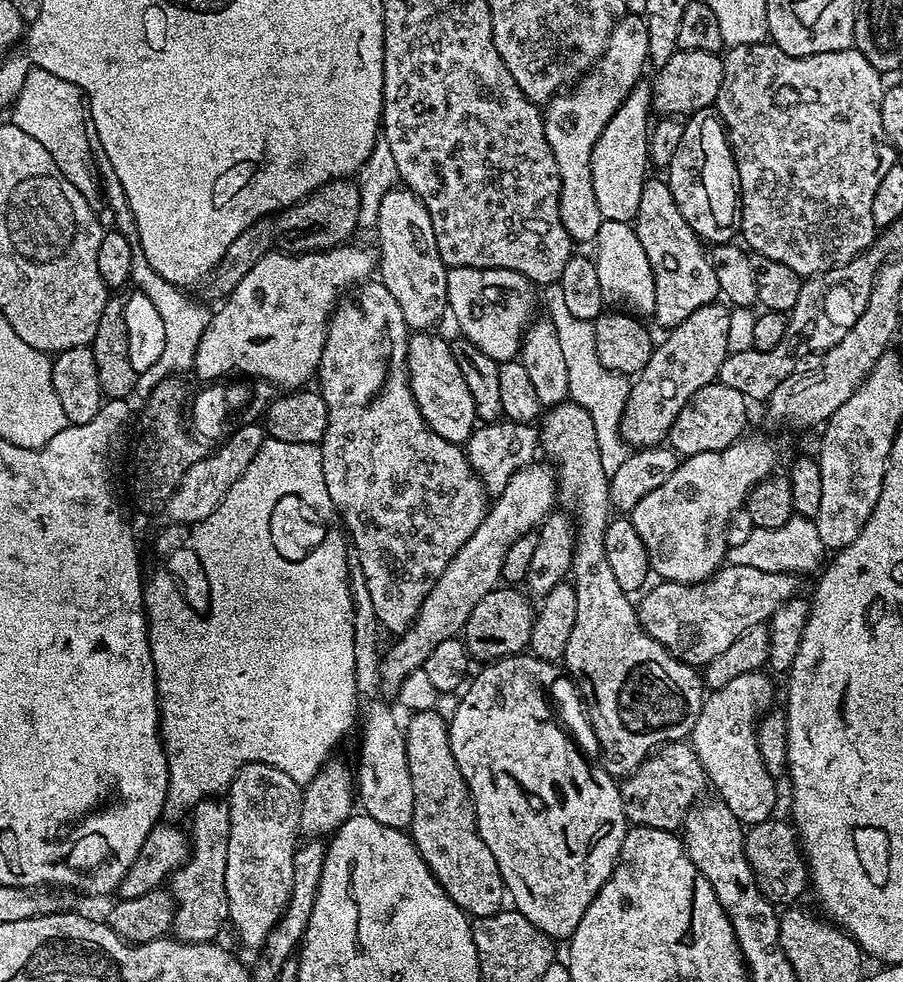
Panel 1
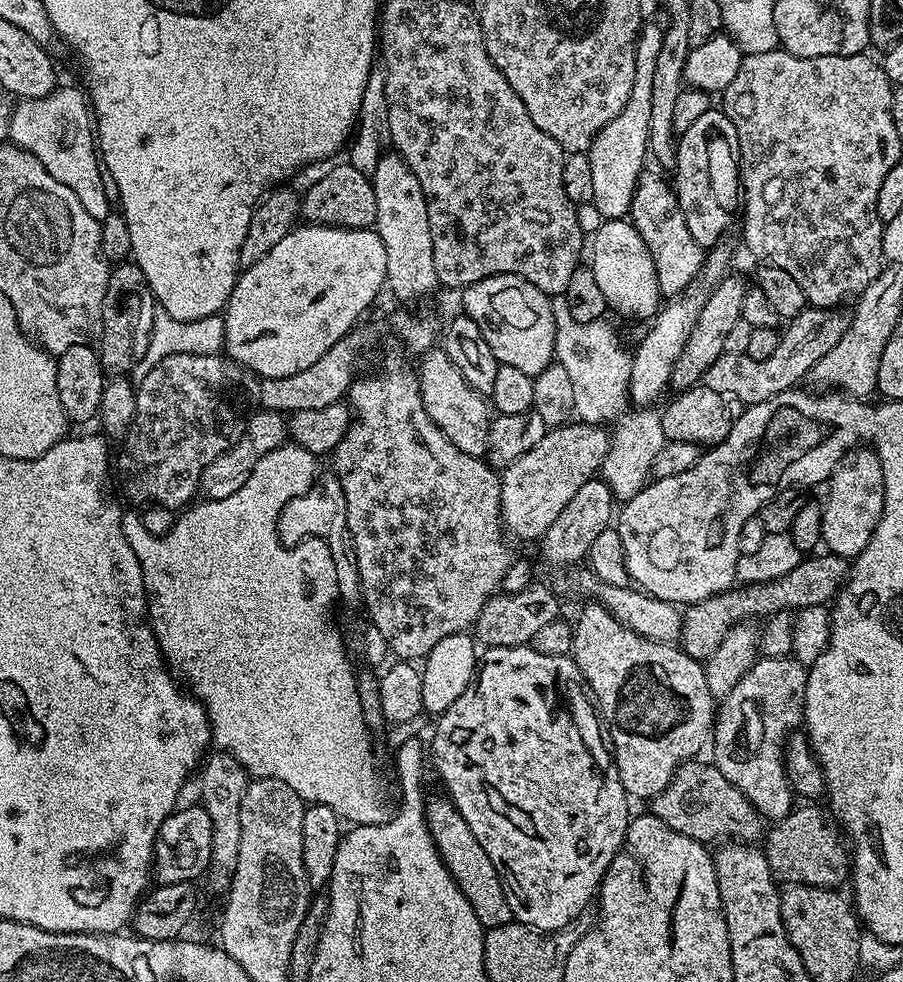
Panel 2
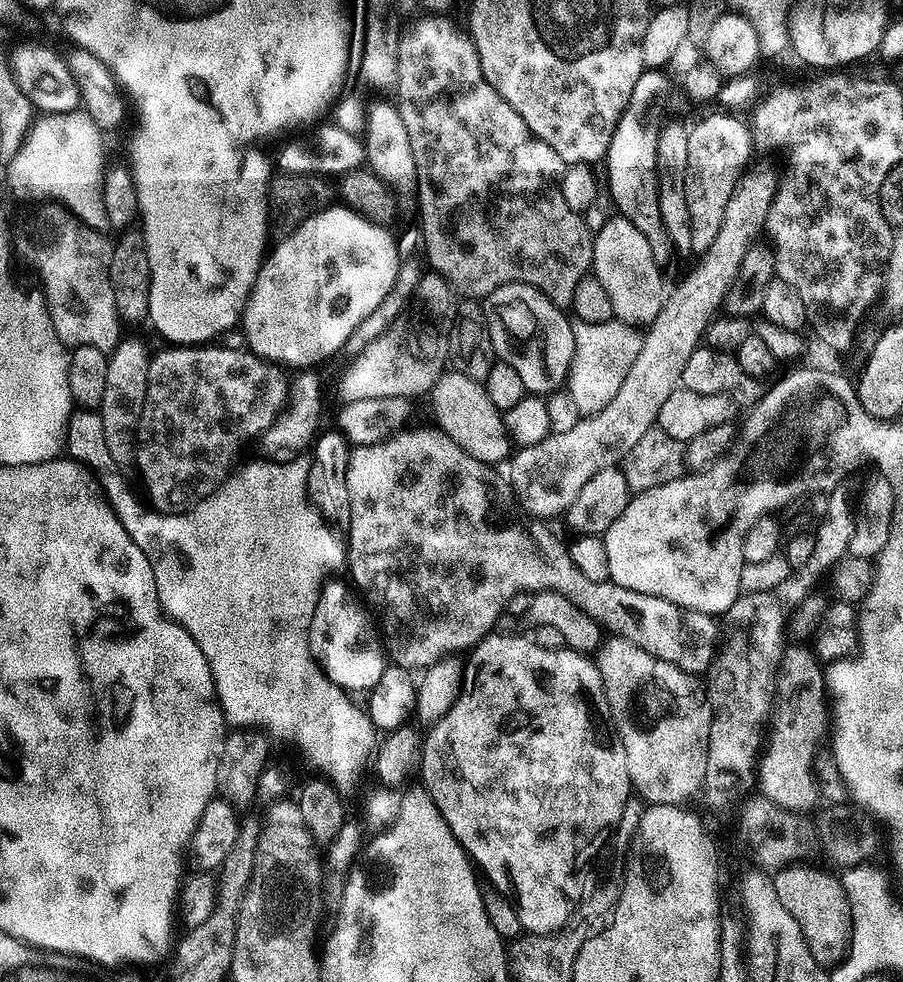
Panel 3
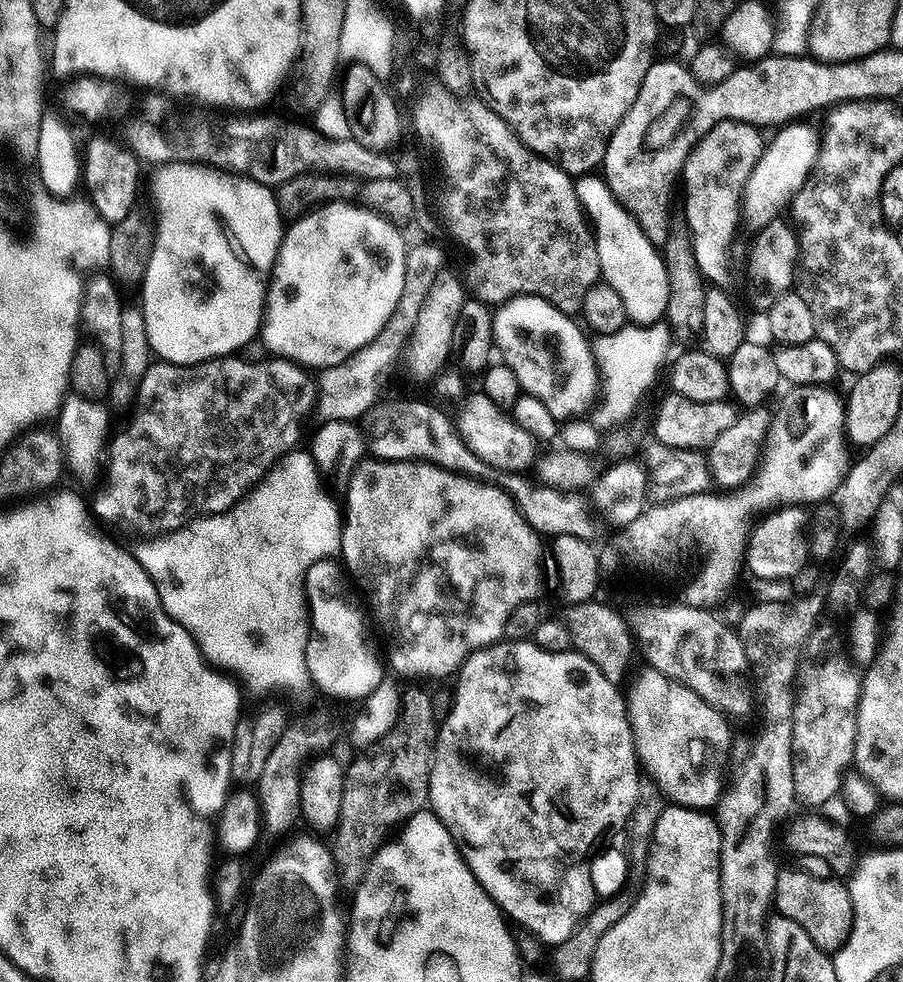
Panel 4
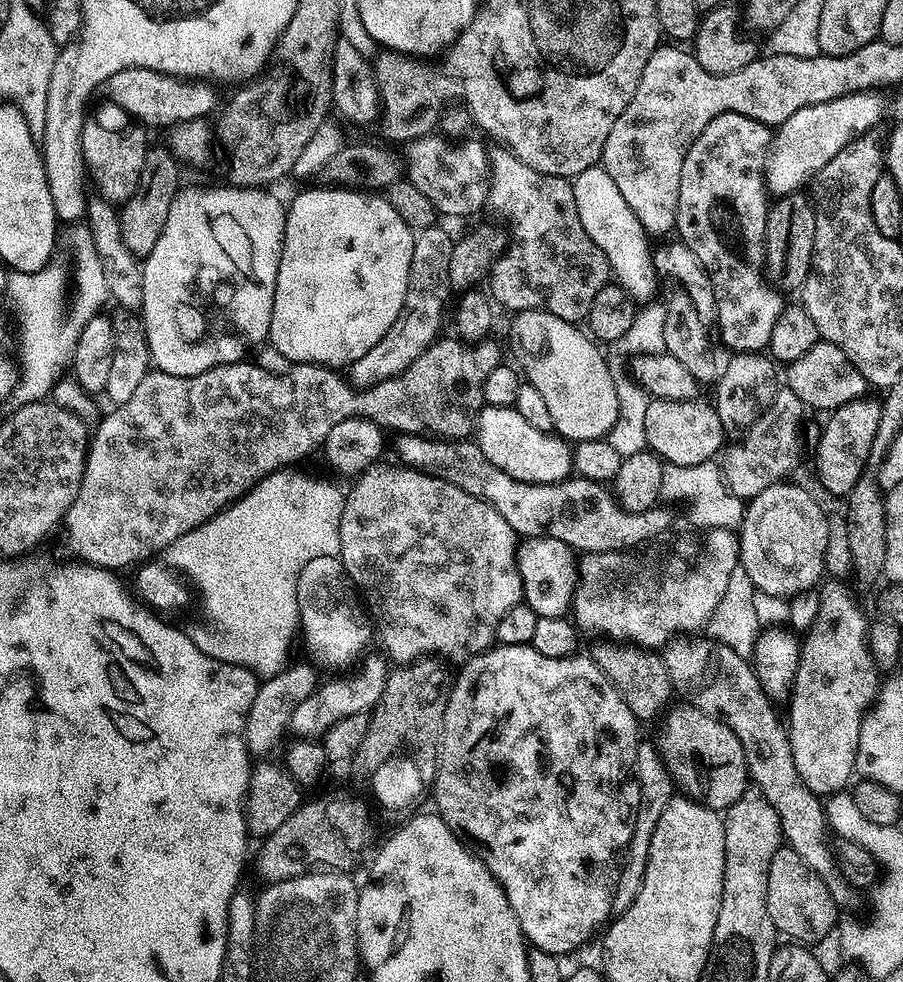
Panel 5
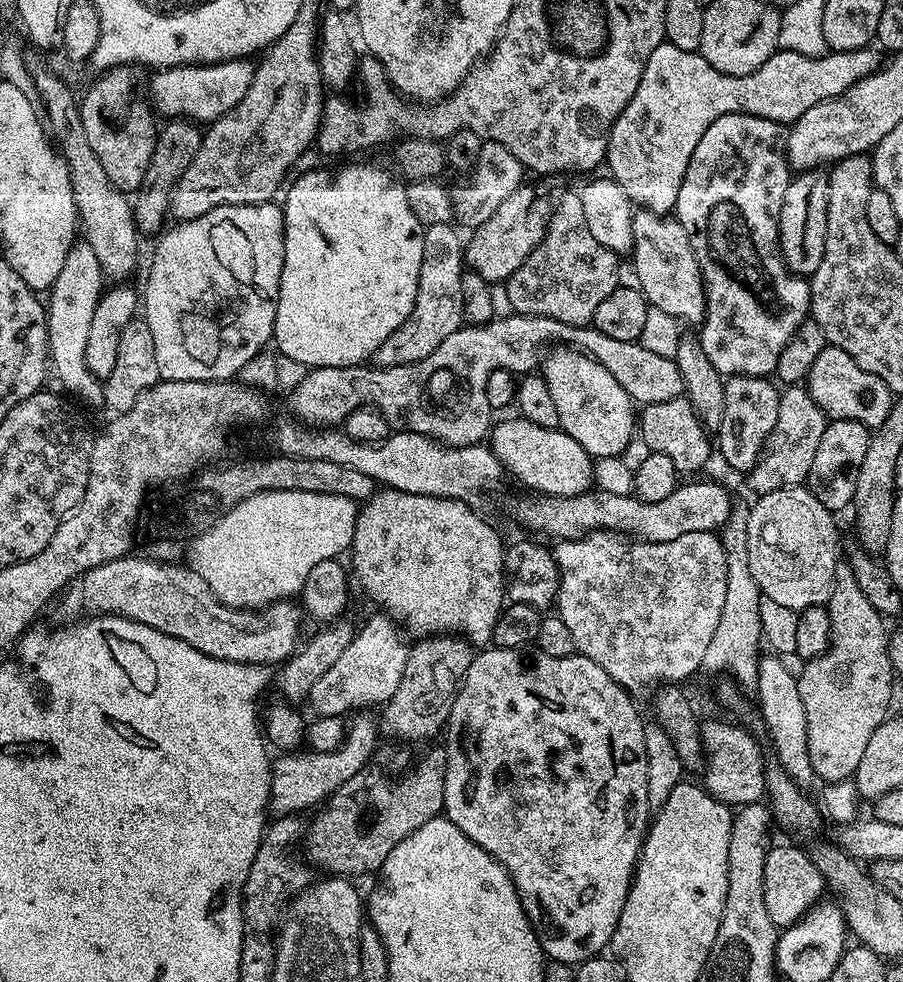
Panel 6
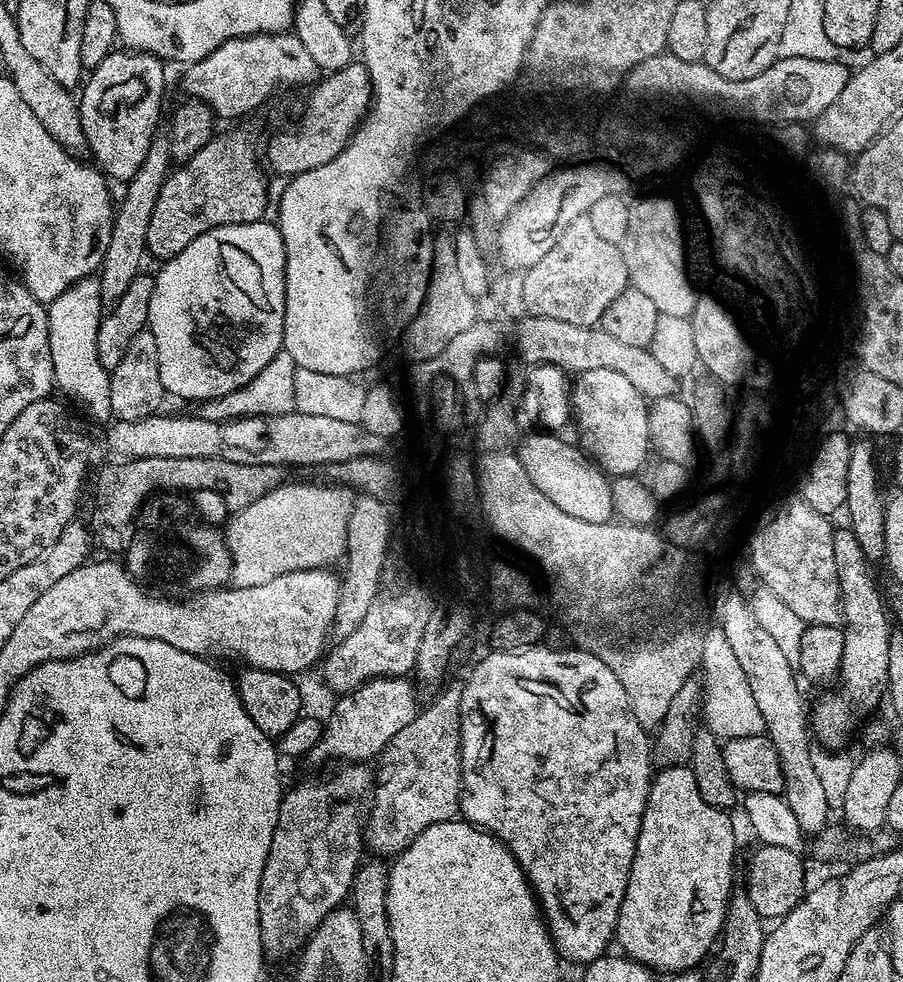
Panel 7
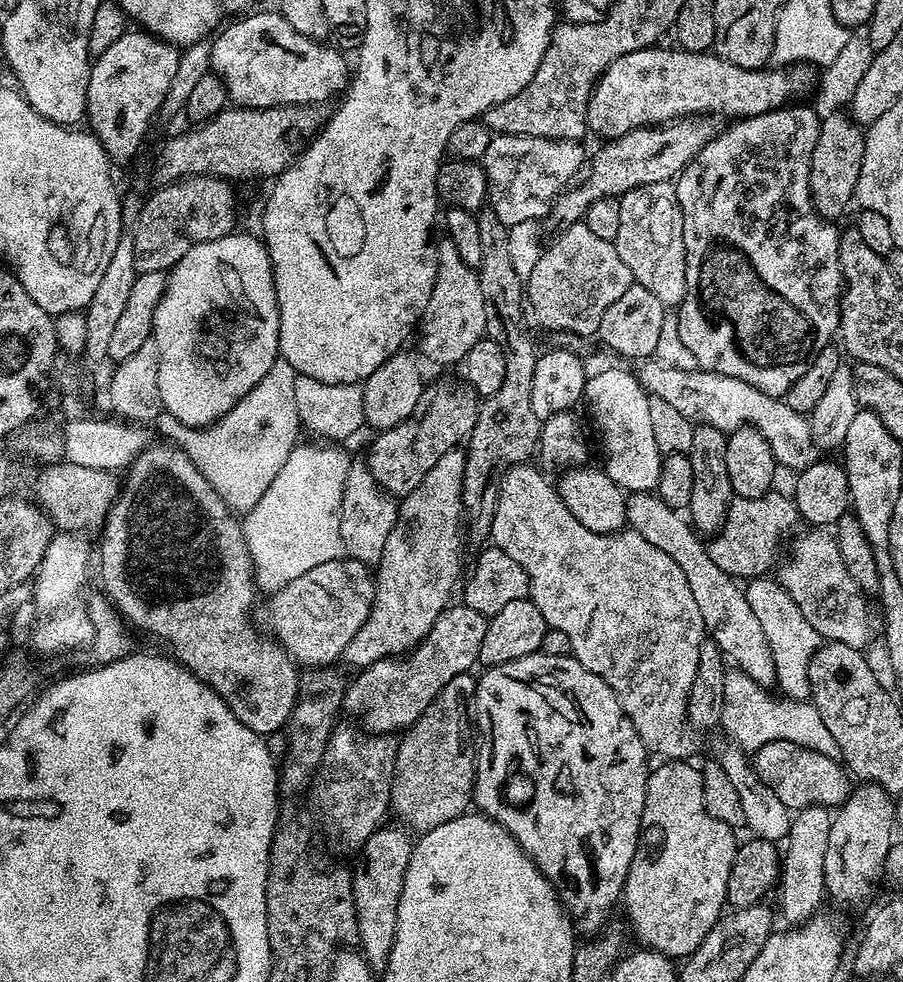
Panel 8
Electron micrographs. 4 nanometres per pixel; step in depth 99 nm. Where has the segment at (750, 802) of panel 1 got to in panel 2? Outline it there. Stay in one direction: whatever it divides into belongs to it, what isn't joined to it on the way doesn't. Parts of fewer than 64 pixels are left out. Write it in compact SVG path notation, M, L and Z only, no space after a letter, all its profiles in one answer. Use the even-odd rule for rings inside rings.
M791 655L757 659L738 686L719 701L714 716L710 752L712 748L716 769L746 794L768 822L786 818L794 807L794 793L784 769L786 741L788 732L801 727L807 681L808 668Z

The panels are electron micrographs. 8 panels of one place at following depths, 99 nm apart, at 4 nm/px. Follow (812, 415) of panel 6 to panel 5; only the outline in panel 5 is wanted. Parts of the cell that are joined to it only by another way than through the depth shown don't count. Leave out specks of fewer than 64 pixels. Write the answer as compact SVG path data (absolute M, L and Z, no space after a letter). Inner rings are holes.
M781 387L773 404L775 411L768 411L751 426L743 435L741 444L729 443L721 453L720 469L726 486L731 495L743 500L756 497L762 490L768 489L773 483L779 483L794 466L796 460L796 444L792 437L786 436L793 432L794 426L802 418L804 405L801 399L788 387ZM775 412L780 414L778 424L782 437L778 440L778 454L770 438L770 428L776 418Z

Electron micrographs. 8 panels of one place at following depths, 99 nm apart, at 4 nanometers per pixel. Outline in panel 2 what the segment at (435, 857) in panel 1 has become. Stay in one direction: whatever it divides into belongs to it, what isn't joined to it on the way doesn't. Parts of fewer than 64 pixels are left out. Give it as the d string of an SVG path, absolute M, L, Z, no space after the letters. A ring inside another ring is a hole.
M439 794L427 801L424 806L424 817L432 835L434 846L442 858L442 862L450 870L456 885L466 894L466 902L474 906L474 914L478 914L478 922L485 930L506 926L513 923L514 917L510 910L510 902L506 902L504 882L501 880L494 862L490 862L490 854L482 850L482 842L474 838L474 830L466 826L466 818L458 811L447 795Z

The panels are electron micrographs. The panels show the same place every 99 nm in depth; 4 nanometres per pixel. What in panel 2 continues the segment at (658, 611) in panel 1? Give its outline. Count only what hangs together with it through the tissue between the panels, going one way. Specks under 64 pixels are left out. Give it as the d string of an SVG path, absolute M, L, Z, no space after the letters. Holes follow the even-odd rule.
M812 554L788 574L776 580L762 584L744 584L733 586L727 592L706 598L697 604L687 605L680 618L679 647L690 658L707 662L718 650L722 638L734 625L741 622L752 622L755 616L767 618L779 611L799 610L806 606L828 606L840 595L844 583L848 581L849 561L842 556L831 554Z

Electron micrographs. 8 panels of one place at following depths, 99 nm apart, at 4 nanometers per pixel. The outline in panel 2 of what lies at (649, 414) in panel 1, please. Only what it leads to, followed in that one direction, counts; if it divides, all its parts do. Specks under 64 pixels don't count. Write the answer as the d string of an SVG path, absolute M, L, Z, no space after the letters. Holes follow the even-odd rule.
M725 274L718 286L706 298L706 306L698 314L694 326L690 330L690 338L686 338L686 346L682 346L682 354L678 354L678 362L674 362L671 387L676 390L695 388L703 381L706 370L725 352L726 334L734 327L734 322L741 320L742 302L749 285L740 276Z

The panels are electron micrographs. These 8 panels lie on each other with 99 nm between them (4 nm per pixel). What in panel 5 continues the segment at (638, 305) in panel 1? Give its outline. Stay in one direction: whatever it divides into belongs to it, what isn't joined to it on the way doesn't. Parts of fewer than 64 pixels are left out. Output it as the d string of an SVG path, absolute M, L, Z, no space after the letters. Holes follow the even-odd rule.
M602 167L582 170L572 180L574 202L578 206L578 218L582 218L582 226L586 226L586 234L594 238L594 246L606 254L606 262L614 277L615 283L628 291L629 296L637 302L648 302L656 292L656 261L653 249L648 249L650 237L644 227L634 218L634 210L626 206L626 198L622 198L618 186L614 186L614 178Z

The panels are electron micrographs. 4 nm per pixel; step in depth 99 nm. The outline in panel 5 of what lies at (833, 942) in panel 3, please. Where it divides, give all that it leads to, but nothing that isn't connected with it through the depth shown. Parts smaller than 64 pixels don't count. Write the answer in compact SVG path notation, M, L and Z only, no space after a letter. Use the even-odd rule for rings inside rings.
M780 846L776 848L774 858L770 858L768 871L768 893L766 894L766 910L770 910L770 918L774 922L777 933L786 935L796 942L812 942L823 936L833 935L837 927L836 912L838 905L830 894L830 890L822 882L822 878L793 848Z

